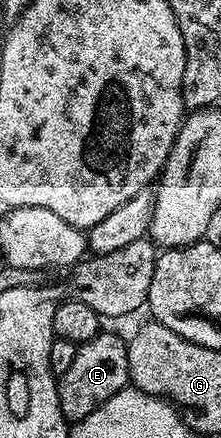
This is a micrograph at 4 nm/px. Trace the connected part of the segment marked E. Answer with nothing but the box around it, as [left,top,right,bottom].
[58,330,130,421]

